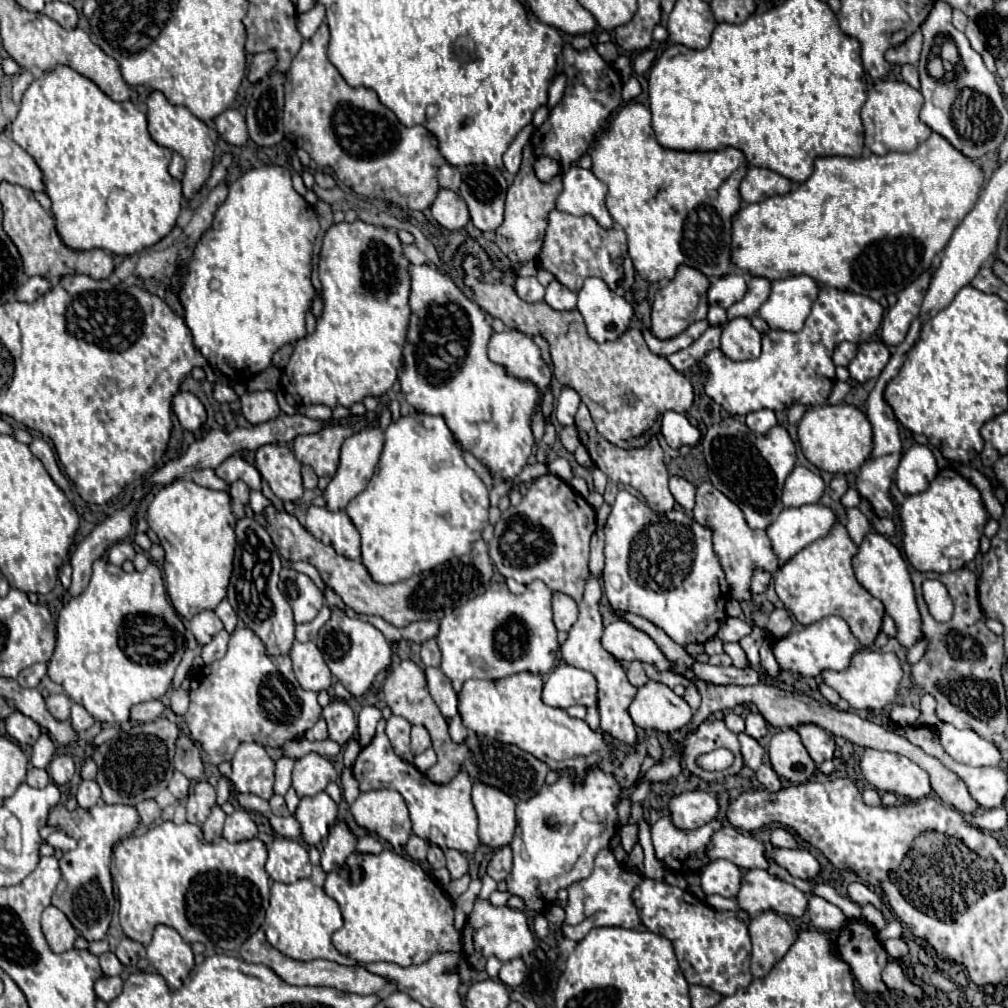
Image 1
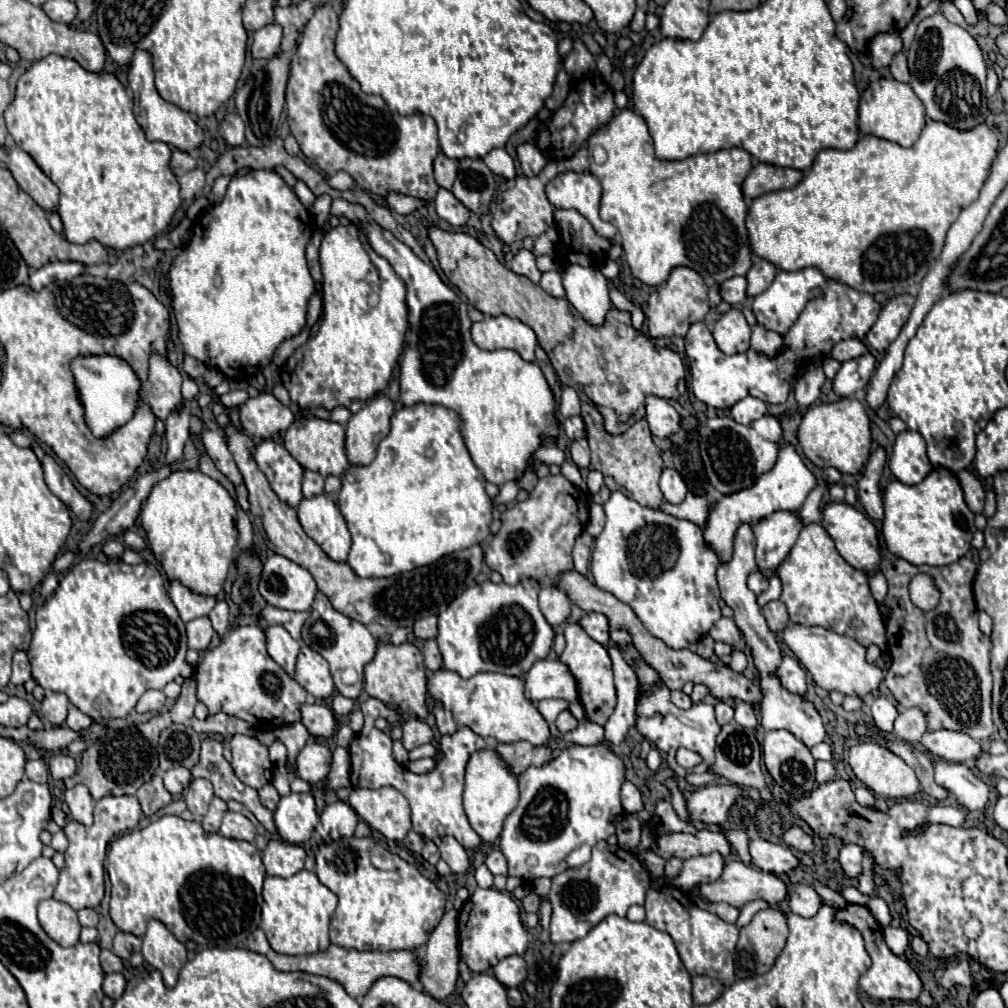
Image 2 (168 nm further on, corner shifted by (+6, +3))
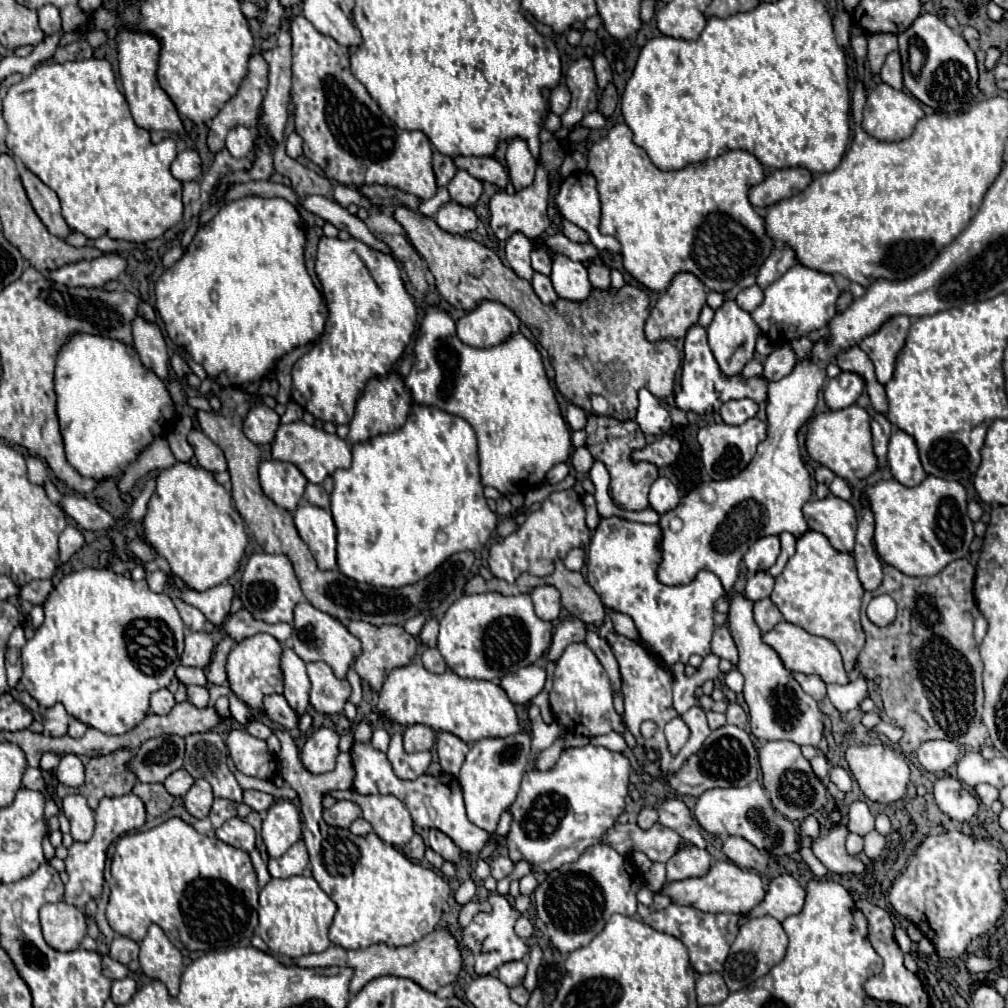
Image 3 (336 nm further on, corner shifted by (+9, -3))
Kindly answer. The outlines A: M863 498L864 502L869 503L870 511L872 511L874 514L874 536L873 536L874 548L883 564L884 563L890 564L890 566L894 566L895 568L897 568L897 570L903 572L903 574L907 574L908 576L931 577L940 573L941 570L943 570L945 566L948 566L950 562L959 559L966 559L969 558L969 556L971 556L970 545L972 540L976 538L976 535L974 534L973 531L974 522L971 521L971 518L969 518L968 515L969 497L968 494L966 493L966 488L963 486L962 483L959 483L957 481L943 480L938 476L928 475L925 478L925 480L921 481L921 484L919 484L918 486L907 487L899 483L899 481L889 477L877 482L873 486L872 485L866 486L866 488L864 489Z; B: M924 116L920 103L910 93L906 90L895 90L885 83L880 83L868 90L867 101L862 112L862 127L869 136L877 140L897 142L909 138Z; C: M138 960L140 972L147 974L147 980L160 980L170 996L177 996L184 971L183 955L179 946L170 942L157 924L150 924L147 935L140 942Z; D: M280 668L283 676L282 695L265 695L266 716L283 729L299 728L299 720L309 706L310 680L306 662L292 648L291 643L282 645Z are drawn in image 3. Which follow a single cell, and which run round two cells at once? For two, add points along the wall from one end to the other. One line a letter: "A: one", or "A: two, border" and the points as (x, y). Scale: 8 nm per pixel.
A: one
B: one
C: one
D: two, border (281, 695), (290, 705), (301, 715)

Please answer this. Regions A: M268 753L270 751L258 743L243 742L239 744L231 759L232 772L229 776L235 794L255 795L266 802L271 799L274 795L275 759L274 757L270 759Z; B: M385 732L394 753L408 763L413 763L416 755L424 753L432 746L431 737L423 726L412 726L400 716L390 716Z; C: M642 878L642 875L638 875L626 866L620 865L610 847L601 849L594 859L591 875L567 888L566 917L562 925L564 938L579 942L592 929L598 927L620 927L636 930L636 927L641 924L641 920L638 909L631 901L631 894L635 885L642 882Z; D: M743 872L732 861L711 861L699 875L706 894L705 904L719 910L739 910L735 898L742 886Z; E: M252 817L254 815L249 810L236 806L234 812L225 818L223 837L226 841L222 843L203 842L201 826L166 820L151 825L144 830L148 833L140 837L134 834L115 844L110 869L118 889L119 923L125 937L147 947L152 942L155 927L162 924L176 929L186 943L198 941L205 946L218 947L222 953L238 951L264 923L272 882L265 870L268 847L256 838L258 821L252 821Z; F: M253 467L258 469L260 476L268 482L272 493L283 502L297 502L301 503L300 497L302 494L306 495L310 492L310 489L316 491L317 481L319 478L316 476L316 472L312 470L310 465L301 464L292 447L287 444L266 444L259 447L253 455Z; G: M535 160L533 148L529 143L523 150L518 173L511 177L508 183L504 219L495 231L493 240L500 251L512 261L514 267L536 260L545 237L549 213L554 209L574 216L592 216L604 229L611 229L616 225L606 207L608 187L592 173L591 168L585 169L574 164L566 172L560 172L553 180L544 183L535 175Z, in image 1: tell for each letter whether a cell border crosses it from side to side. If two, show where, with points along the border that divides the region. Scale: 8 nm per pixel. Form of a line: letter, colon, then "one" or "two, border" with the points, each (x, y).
A: one
B: two, border (413, 726), (410, 729), (409, 748), (415, 755)
C: one
D: two, border (706, 896), (714, 893), (734, 899)
E: two, border (255, 838), (252, 837), (235, 842), (226, 841)
F: two, border (301, 464), (300, 475), (302, 486), (306, 492)
G: two, border (563, 172), (561, 176), (562, 188), (555, 199), (555, 208)

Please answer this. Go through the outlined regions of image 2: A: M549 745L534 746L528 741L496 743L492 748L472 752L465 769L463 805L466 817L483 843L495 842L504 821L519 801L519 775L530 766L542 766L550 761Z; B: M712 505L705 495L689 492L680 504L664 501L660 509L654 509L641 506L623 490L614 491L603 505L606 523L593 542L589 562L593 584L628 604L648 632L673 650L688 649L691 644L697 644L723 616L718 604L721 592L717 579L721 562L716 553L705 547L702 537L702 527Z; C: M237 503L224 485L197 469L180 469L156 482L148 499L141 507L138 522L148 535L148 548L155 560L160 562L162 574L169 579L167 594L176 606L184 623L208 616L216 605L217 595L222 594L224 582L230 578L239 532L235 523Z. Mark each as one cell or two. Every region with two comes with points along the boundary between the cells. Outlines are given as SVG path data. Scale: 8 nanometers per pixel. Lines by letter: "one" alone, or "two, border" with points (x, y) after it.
A: two, border (494, 747), (497, 753), (518, 775)
B: two, border (659, 509), (678, 518), (688, 519), (701, 528)
C: two, border (169, 579), (177, 578), (193, 591), (215, 597)

